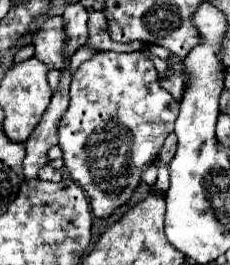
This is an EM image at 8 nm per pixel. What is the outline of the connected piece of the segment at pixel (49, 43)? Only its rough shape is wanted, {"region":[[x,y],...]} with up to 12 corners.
{"region":[[49,16],[33,34],[35,58],[65,66],[67,36],[61,16]]}

